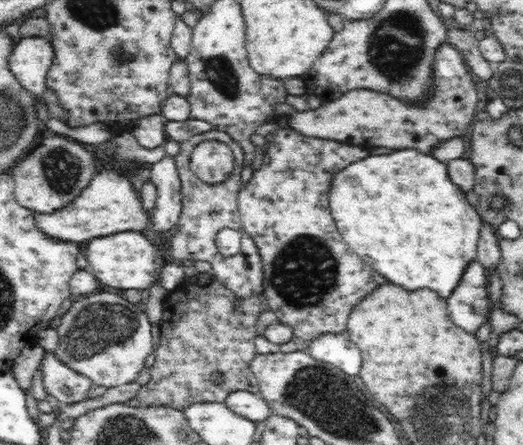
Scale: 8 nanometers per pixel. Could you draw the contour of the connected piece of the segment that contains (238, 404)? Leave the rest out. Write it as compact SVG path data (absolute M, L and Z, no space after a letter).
M236 390L227 395L224 402L235 414L251 422L265 422L272 415L267 401L257 393Z

